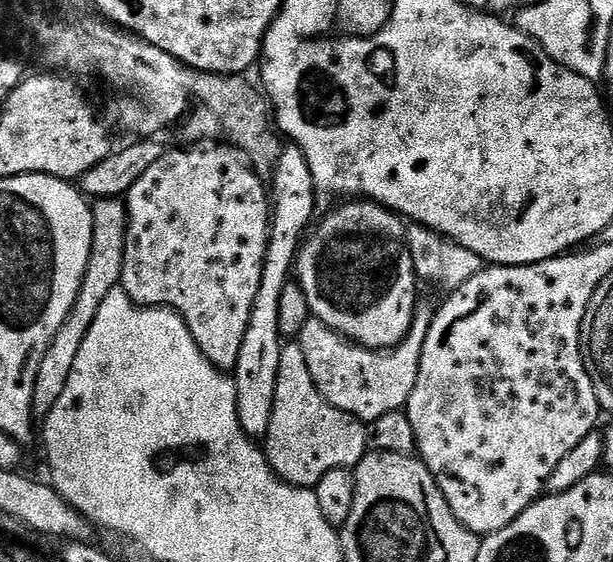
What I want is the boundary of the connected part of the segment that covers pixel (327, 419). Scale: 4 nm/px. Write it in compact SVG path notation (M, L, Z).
M288 343L284 345L282 361L278 363L278 392L274 394L274 415L270 415L270 427L268 428L267 437L263 438L262 448L265 457L268 458L268 465L272 468L272 472L284 484L302 486L304 488L315 488L318 480L322 479L322 476L326 475L328 471L352 469L363 459L365 453L369 452L370 442L368 440L368 431L365 422L360 421L354 415L346 415L346 411L338 411L330 403L326 403L326 399L318 391L318 387L314 387L314 379L310 379L310 367L306 367L306 355L302 355L302 347L299 343Z

